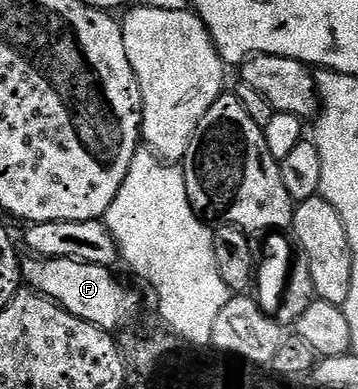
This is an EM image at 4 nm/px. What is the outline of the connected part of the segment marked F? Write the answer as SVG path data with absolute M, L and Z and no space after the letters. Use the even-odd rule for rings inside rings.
M66 258L31 260L21 262L25 284L31 290L48 296L73 316L80 317L89 324L95 324L112 333L129 326L140 309L139 295L134 291L123 289L107 267Z

